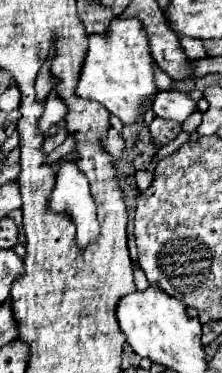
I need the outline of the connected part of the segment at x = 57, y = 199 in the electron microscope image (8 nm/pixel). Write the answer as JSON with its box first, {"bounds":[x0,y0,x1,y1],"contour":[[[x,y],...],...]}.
{"bounds":[50,160,100,250],"contour":[[[74,160],[56,162],[54,166],[56,166],[56,184],[54,184],[54,190],[50,194],[50,210],[56,212],[56,214],[64,214],[64,216],[72,218],[72,222],[76,226],[76,244],[78,244],[80,250],[86,250],[100,236],[100,222],[98,222],[98,216],[96,216],[96,202],[90,194],[88,178],[80,172],[80,168],[76,166]]]}

